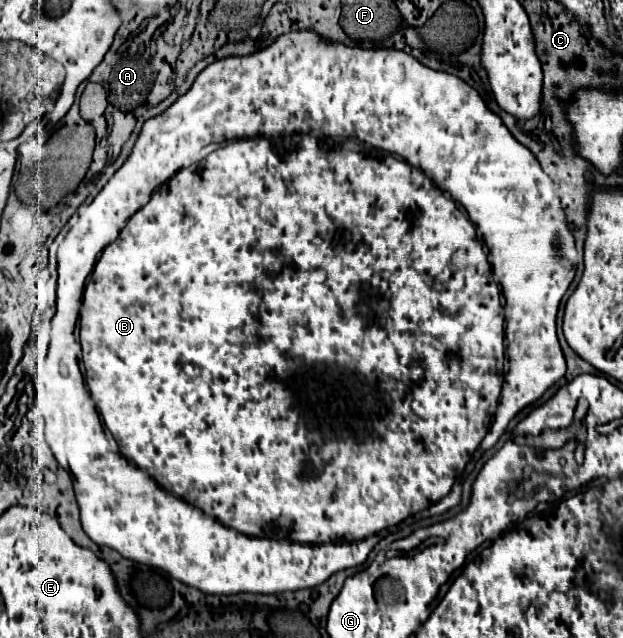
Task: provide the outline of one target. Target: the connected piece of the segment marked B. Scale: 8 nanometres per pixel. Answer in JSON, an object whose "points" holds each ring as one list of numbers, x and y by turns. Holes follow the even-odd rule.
{"points":[[288,32,288,34,284,34,284,36,282,36,282,38,278,38,278,40,276,40,276,42,272,42,272,46,268,46,268,48,264,48,264,50,260,50,260,52,254,52,254,54,250,54,250,56,240,56,240,58,238,58,238,56,230,56,230,58,222,58,222,60,216,60,216,62,212,62,212,64,210,64,210,66,208,66,208,68,206,68,206,70,202,70,202,72,200,72,200,74,198,74,198,78,196,78,196,82,194,82,194,86,192,86,192,88,190,88,190,90,188,90,188,92,186,92,186,94,184,94,184,96,180,96,180,98,178,98,178,100,176,100,176,102,174,102,174,104,172,104,172,106,170,106,170,108,168,108,168,110,166,110,166,112,162,112,162,114,160,114,160,116,156,116,156,118,150,118,150,120,148,120,148,122,146,122,146,124,144,124,144,126,142,126,142,132,140,132,140,136,138,136,138,140,136,140,136,144,134,144,134,148,132,148,132,154,130,154,130,158,128,158,128,160,126,160,126,162,124,162,124,166,122,166,122,168,120,168,120,170,118,170,118,172,116,172,116,174,114,174,114,176,112,176,112,178,110,178,110,180,108,180,108,184,106,184,106,185,105,185,105,186,104,186,104,188,102,188,102,190,100,190,100,194,98,194,98,196,96,196,96,198,94,198,94,200,93,200,93,201,92,201,92,204,90,204,90,206,88,206,88,207,87,207,87,209,86,209,86,210,85,210,85,211,84,211,84,214,82,214,82,216,80,216,80,218,79,218,79,220,78,220,78,222,76,222,76,224,74,224,74,226,72,226,72,228,70,228,70,232,68,232,68,234,66,234,66,238,64,238,64,240,62,240,62,242,60,242,60,246,58,246,58,310,56,310,56,316,54,316,54,318,52,318,52,340,50,340,50,342,52,342,52,344,50,344,50,350,48,350,48,356,46,356,46,362,44,362,44,366,42,366,42,368,38,368,38,372,36,372,36,376,34,376,34,384,36,384,36,408,38,408,38,410,40,410,40,412,42,412,42,416,44,416,44,434,46,434,46,442,48,442,48,446,50,446,50,450,52,450,52,454,54,454,54,458,56,458,56,460,58,460,58,464,60,464,60,466,62,466,62,468,64,468,64,470,68,470,68,472,71,472,71,475,72,475,72,480,74,480,74,490,80,490,80,496,78,496,78,498,80,498,80,502,78,502,78,506,80,506,80,518,82,518,82,528,84,528,84,532,86,532,86,534,88,534,88,536,90,536,90,540,92,540,92,542,96,542,96,544,100,544,100,546,108,546,108,548,112,548,112,550,116,550,116,552,120,552,120,554,122,554,122,556,124,556,124,558,130,558,130,560,134,560,134,562,142,562,142,564,152,564,152,566,156,566,156,568,162,568,162,570,164,570,164,572,168,572,168,574,172,574,172,578,176,578,176,580,180,580,180,582,184,582,184,584,188,584,188,586,192,586,192,588,198,588,198,590,204,590,204,592,206,592,206,594,224,594,224,596,228,596,228,594,240,594,240,592,252,592,252,594,282,594,282,592,296,592,296,590,304,590,304,588,316,588,316,586,320,586,320,584,322,584,322,582,324,582,324,574,336,574,336,572,340,572,340,570,346,570,346,568,354,568,354,566,360,566,360,564,362,564,362,562,364,562,364,560,366,560,366,558,368,558,368,554,370,554,370,550,372,550,372,548,374,548,374,544,376,544,376,536,372,536,372,534,376,534,376,532,380,532,380,530,384,530,384,528,388,528,388,526,394,526,394,524,398,524,398,522,402,522,402,520,404,520,404,518,408,518,408,516,410,516,410,514,416,514,416,512,422,512,422,510,426,510,426,508,428,508,428,506,431,506,431,507,434,507,434,508,435,508,435,507,436,507,436,515,441,515,441,514,443,514,443,513,444,513,444,512,446,512,446,511,448,511,448,510,449,510,449,509,451,509,451,508,453,508,453,507,455,507,455,506,457,506,457,505,459,505,459,504,460,504,460,502,461,502,461,496,462,496,462,488,458,488,458,487,459,487,459,485,461,485,461,484,455,484,455,485,457,485,457,486,455,486,455,487,456,487,456,488,452,488,452,486,454,486,454,482,456,482,456,478,458,478,458,476,460,476,460,474,462,474,462,472,464,472,464,473,463,473,463,474,470,474,470,473,471,473,471,472,472,472,472,471,473,471,473,470,474,470,474,467,475,467,475,463,476,463,476,462,477,462,477,461,478,461,478,460,479,460,479,459,480,459,480,458,481,458,481,456,482,456,482,455,483,455,483,453,484,453,484,452,485,452,485,451,486,451,486,450,488,450,488,448,492,448,492,446,494,446,494,444,496,444,496,442,498,442,498,438,500,438,500,436,502,436,502,434,504,434,504,432,506,432,506,426,508,426,508,424,510,424,510,420,512,420,512,418,514,418,514,416,516,416,516,414,518,414,518,412,520,412,520,410,524,410,524,408,526,408,526,406,530,406,530,404,534,404,534,402,536,402,536,400,540,400,540,398,542,398,542,396,544,396,544,392,546,392,546,390,548,390,548,388,552,388,552,386,554,386,554,384,556,384,556,382,558,382,558,380,560,380,560,378,562,378,562,376,564,376,564,374,566,374,566,362,564,362,564,354,562,354,562,350,560,350,560,344,558,344,558,336,556,336,556,314,558,314,558,306,560,306,560,300,562,300,562,296,564,296,564,294,566,294,566,290,568,290,568,286,570,286,570,282,572,282,572,278,574,278,574,272,576,272,576,262,578,262,578,252,576,252,576,244,574,244,574,236,572,236,572,232,570,232,570,230,568,230,568,226,566,226,566,216,564,216,564,208,562,208,562,204,560,204,560,198,558,198,558,194,556,194,556,186,554,186,554,182,552,182,552,180,550,180,550,178,548,178,548,176,546,176,546,174,544,174,544,170,542,170,542,168,540,168,540,164,538,164,538,160,536,160,536,158,534,158,534,154,532,154,532,152,530,152,530,150,528,150,528,148,526,148,526,146,522,146,522,144,520,144,520,142,518,142,518,140,516,140,516,138,514,138,514,136,512,136,512,134,510,134,510,132,508,132,508,128,506,128,506,126,504,126,504,122,502,122,502,120,500,120,500,118,498,118,498,116,496,116,496,114,494,114,494,112,490,112,490,110,488,110,488,106,486,106,486,104,484,104,484,100,482,100,482,96,480,96,480,94,478,94,478,92,476,92,476,90,474,90,474,88,472,88,472,86,468,86,468,84,466,84,466,82,464,82,464,80,460,80,460,78,456,78,456,76,452,76,452,74,446,74,446,72,436,72,436,70,432,70,432,68,428,68,428,66,424,66,424,64,420,64,420,62,418,62,418,60,416,60,416,58,412,58,412,56,410,56,410,54,406,54,406,52,398,52,398,50,362,50,362,48,350,48,350,46,344,46,344,44,326,44,326,42,322,42,322,40,320,40,320,38,318,38,318,36,316,36,316,34,314,34,314,32,310,32,310,34,302,34,302,32],[224,140,236,140,236,142,230,142,230,144,226,144,226,146,222,146,222,148,218,148,218,150,216,150,216,152,212,152,212,154,208,154,208,156,206,156,206,158,204,158,204,160,200,160,200,162,196,162,196,156,197,156,197,155,198,155,198,152,200,152,200,150,202,150,202,148,204,148,204,146,208,146,208,144,210,144,210,142,224,142],[442,190,448,190,448,192,450,192,450,194,452,194,452,198,454,198,454,200,456,200,456,202,460,202,460,204,462,204,462,206,464,206,464,208,466,208,466,212,468,212,468,216,470,216,470,220,472,220,472,222,470,222,470,220,468,220,468,216,466,216,466,214,464,214,464,212,462,212,462,210,460,210,460,208,458,208,458,206,456,206,456,202,454,202,454,200,450,200,450,198,448,198,448,196,444,196,444,192,442,192],[472,224,474,224,474,226,476,226,476,228,478,228,478,234,480,234,480,236,482,236,482,242,484,242,484,246,486,246,486,250,488,250,488,260,486,260,486,254,484,254,484,248,482,248,482,244,480,244,480,240,478,240,478,234,476,234,476,228,474,228,474,226,472,226],[492,274,494,274,494,278,496,278,496,282,498,282,498,284,500,284,500,288,502,288,502,294,504,294,504,300,506,300,506,303,505,303,505,304,504,304,504,307,502,307,502,304,500,304,500,290,498,290,498,284,496,284,496,282,494,282,494,278,492,278],[78,310,80,310,80,342,78,342,78,340,76,340,76,336,74,336,74,330,76,330,76,320,78,320],[80,344,82,344,82,360,84,360,84,368,86,368,86,374,84,374,84,376,82,376,82,372,80,372,80,366,78,366,78,356,80,356],[96,408,98,408,98,410,100,410,100,416,102,416,102,420,104,420,104,424,106,424,106,428,108,428,108,430,110,430,110,432,112,432,112,436,116,436,116,438,118,438,118,446,120,446,120,452,122,452,122,454,124,454,124,456,122,456,122,454,118,454,118,452,114,452,114,450,112,450,112,446,110,446,110,442,108,442,108,436,106,436,106,434,104,434,104,428,102,428,102,422,100,422,100,416,98,416,98,412,96,412]]}

